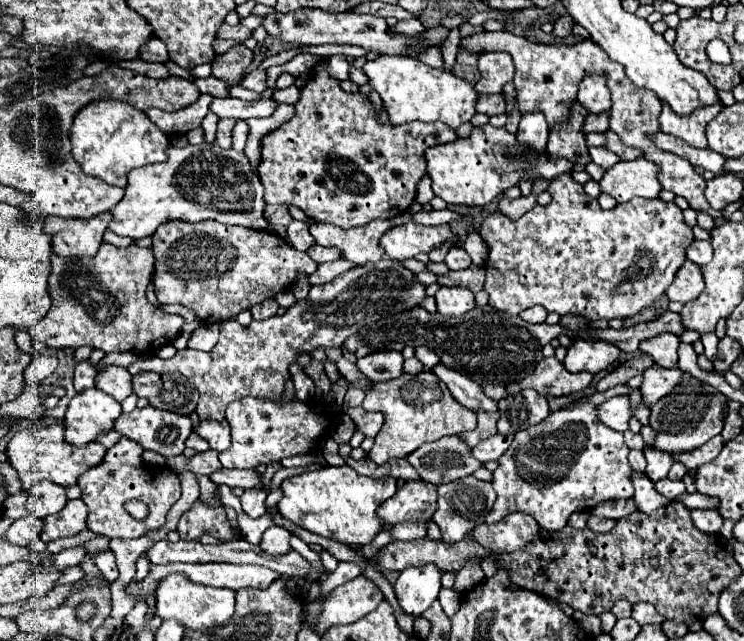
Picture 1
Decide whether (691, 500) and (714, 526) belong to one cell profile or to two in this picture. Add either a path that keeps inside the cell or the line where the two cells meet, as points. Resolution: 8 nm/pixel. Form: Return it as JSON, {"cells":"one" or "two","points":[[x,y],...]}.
{"cells":"two","points":[[691,510],[716,508]]}

